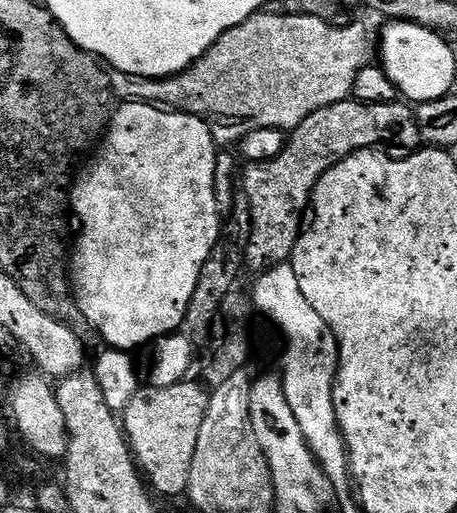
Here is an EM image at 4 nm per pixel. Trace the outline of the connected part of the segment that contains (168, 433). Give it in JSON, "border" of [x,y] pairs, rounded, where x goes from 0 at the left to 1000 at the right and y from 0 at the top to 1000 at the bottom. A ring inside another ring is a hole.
{"border":[[[411,747],[357,756],[304,754],[271,801],[271,840],[284,879],[326,949],[348,969],[389,967],[396,959],[400,965],[416,949],[420,885],[429,885],[438,830],[460,789],[460,764],[440,747]]]}

